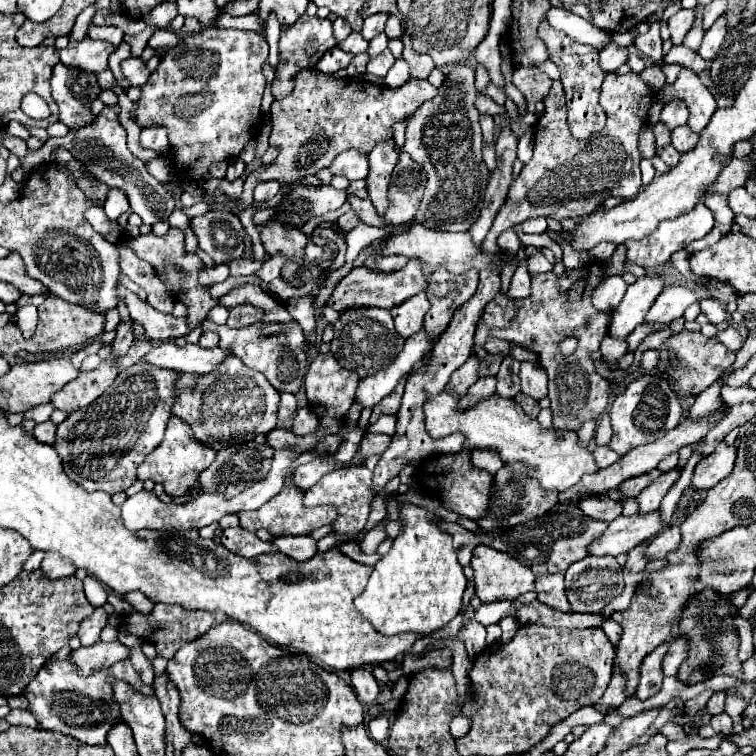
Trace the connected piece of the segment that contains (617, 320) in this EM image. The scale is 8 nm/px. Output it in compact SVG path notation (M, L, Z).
M644 276L638 278L632 286L628 286L620 306L612 310L608 334L614 338L626 338L638 324L644 322L646 312L650 310L662 288L664 280L660 276Z

